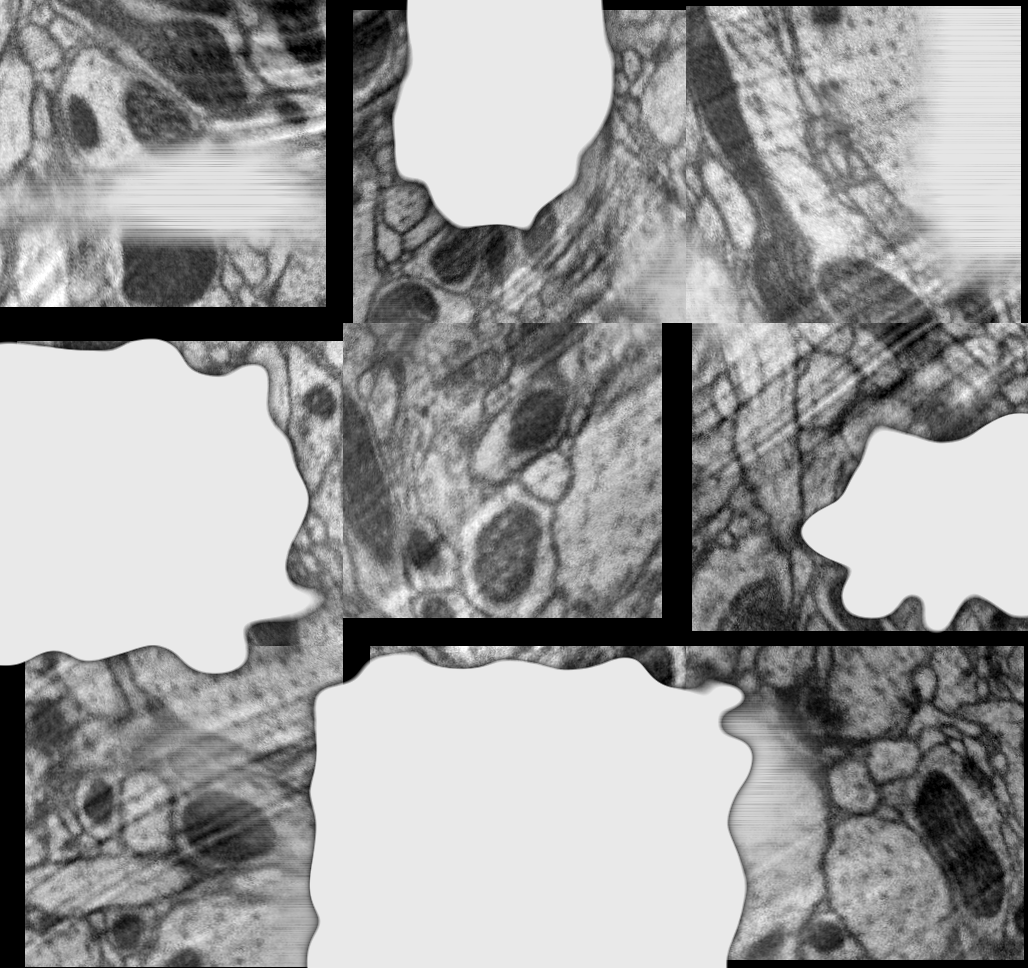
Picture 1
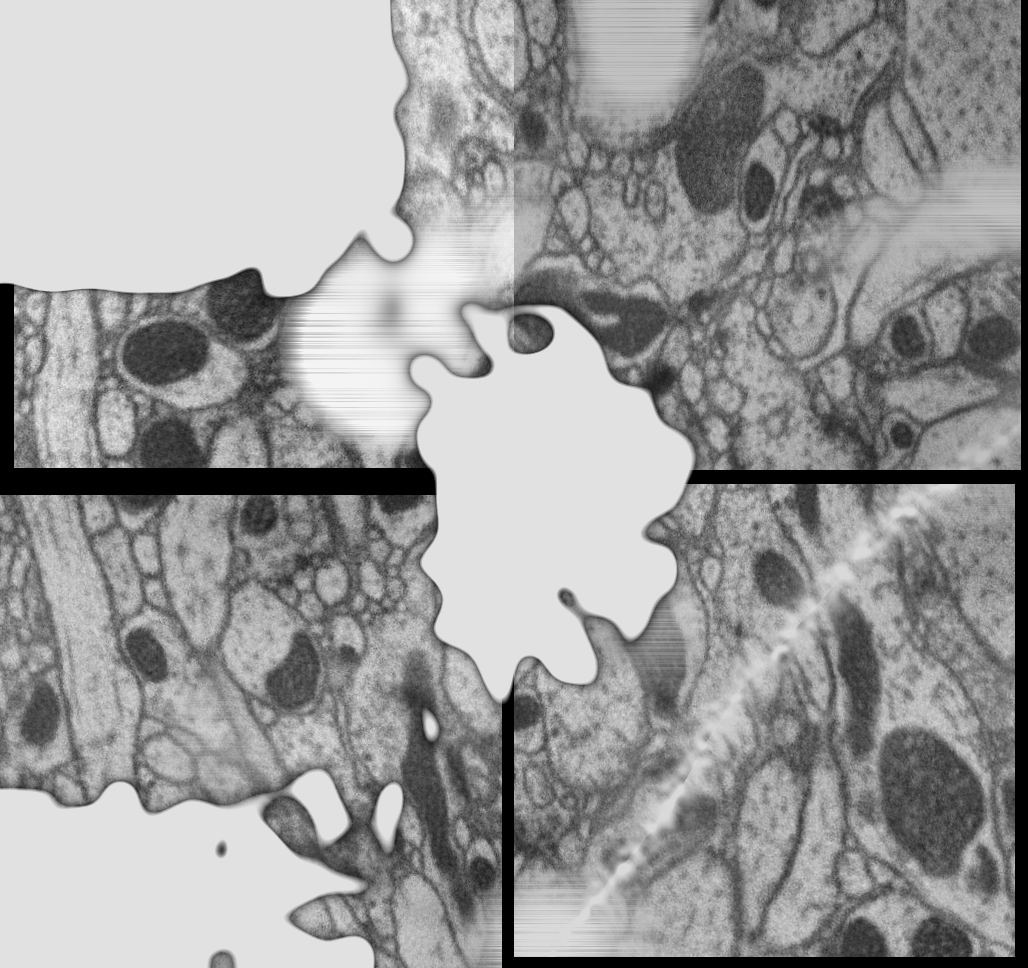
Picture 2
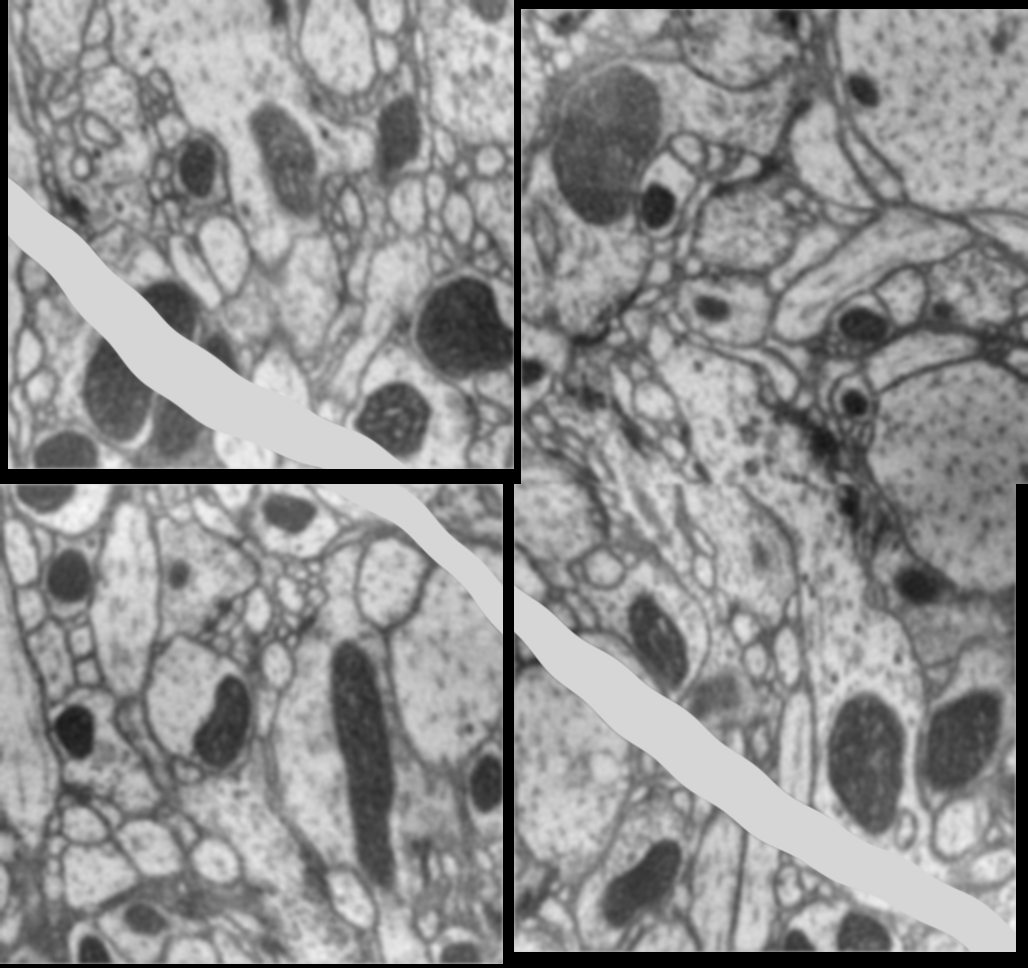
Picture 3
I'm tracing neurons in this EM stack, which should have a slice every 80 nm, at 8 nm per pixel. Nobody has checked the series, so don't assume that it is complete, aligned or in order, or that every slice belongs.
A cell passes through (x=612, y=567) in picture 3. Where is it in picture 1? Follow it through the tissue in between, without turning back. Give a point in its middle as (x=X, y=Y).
(x=892, y=760)

